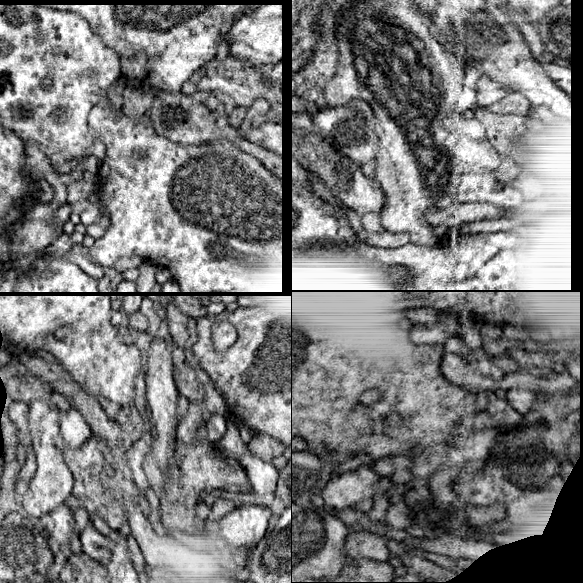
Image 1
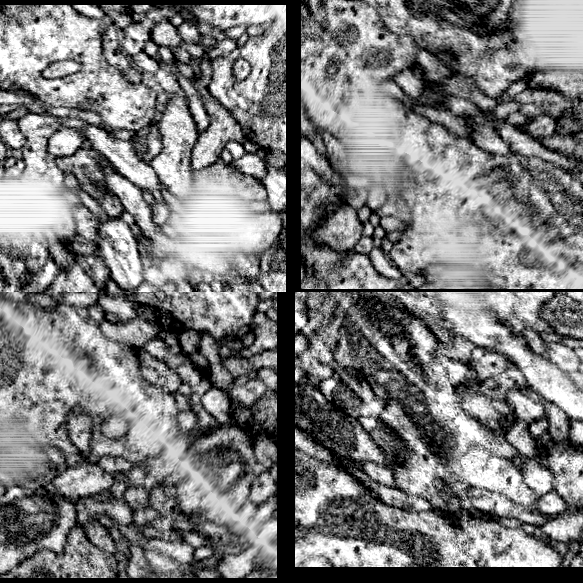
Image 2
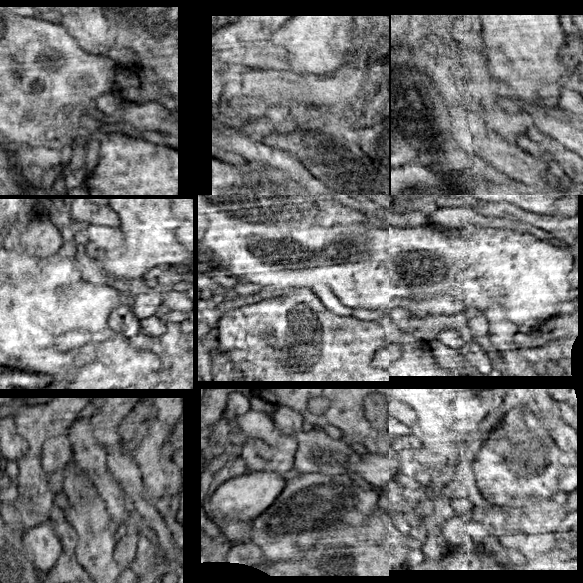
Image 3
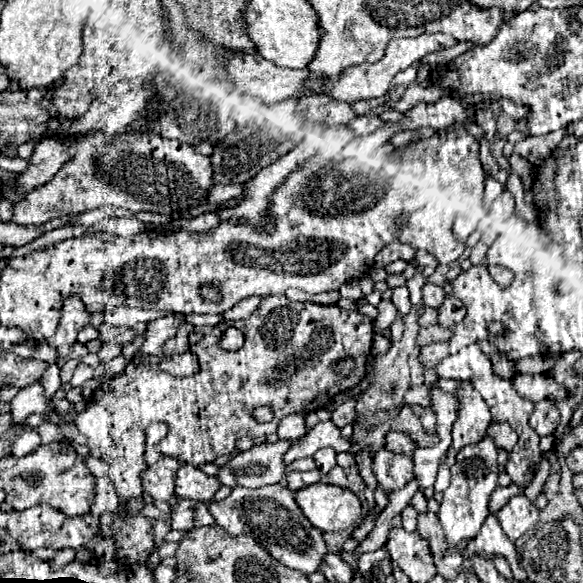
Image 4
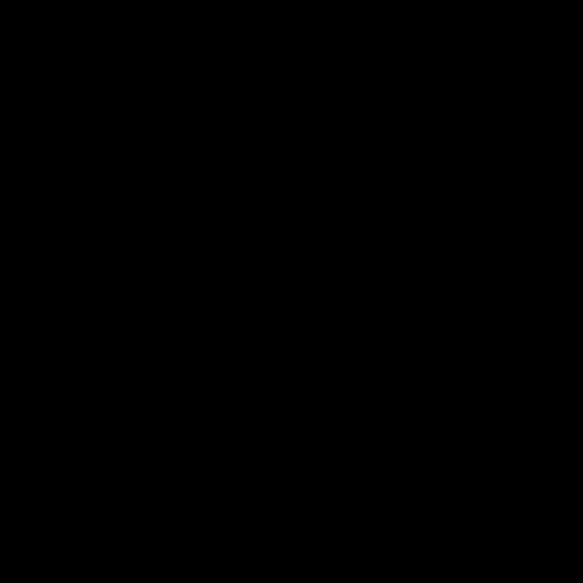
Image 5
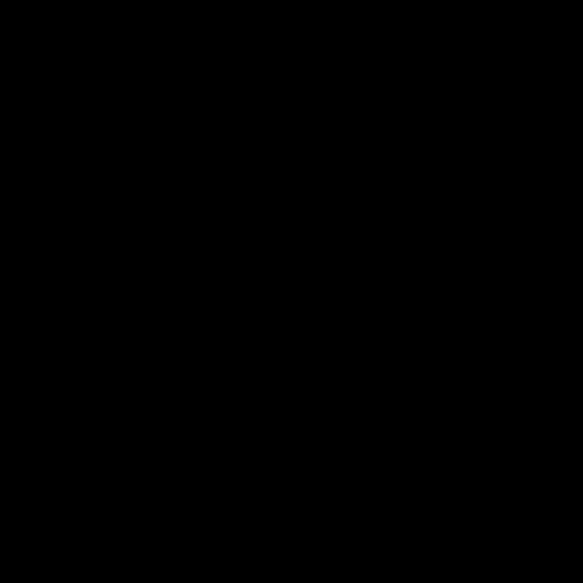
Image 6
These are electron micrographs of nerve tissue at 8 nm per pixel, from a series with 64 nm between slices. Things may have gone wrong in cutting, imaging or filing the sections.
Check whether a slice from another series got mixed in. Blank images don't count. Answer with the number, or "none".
none

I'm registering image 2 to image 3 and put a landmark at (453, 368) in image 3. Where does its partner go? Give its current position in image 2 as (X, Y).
(163, 382)

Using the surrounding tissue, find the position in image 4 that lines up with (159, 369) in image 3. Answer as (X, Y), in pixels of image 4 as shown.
(417, 362)

